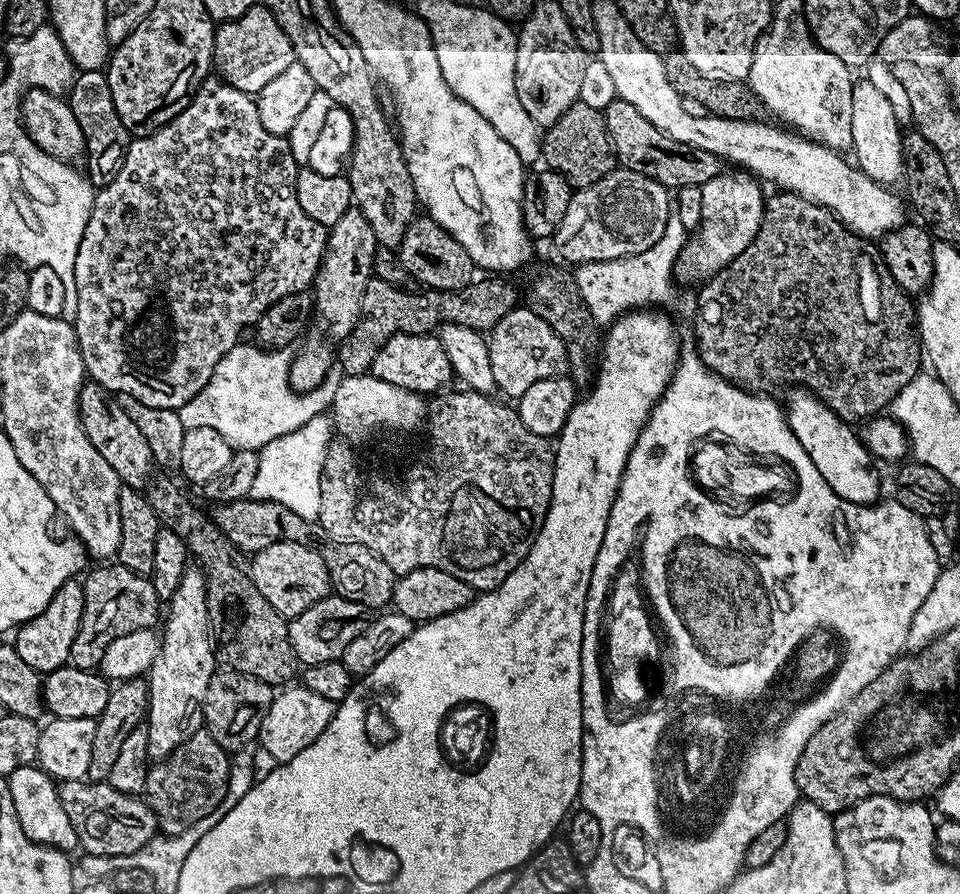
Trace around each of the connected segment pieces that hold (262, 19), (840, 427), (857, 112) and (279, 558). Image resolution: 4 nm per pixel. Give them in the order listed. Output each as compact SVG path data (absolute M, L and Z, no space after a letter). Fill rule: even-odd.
M253 3L246 14L233 20L225 20L216 28L212 62L220 79L238 90L255 94L268 85L286 66L294 63L296 55L290 46L290 38L278 26L274 14L263 3Z
M799 386L793 387L786 404L786 423L791 432L796 435L802 450L814 462L818 474L846 502L855 504L874 504L881 499L880 476L876 473L877 465L874 457L864 445L863 439L858 435L849 421L844 420L834 410L830 410L816 397L813 392Z
M860 78L852 85L852 101L854 102L854 118L852 119L852 146L851 151L856 152L855 163L874 182L885 186L895 185L895 180L905 175L905 152L902 139L902 126L896 121L894 110L890 102L882 95L878 86L871 84L867 78Z
M298 542L274 543L253 553L249 566L249 576L258 588L258 592L266 598L266 602L277 610L284 619L292 619L331 593L332 587L328 570L320 554L308 546Z

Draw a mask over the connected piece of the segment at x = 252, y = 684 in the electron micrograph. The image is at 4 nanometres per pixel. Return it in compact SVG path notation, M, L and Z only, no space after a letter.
M227 666L217 667L210 678L204 699L204 728L214 738L214 742L226 750L247 749L248 743L251 740L253 743L259 737L262 718L266 718L266 710L270 710L273 695L273 685Z

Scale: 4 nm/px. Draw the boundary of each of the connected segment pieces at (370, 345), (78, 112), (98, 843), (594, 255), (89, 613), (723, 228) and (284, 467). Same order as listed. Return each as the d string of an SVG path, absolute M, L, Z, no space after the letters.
M373 278L369 280L364 287L362 302L360 303L360 317L355 326L350 330L350 334L345 340L339 341L338 344L338 368L344 376L363 376L371 369L374 358L378 350L394 334L405 332L406 334L432 334L439 329L441 324L457 324L473 328L475 332L484 334L506 314L510 314L518 306L516 300L516 288L511 284L508 278L476 278L471 284L465 286L457 292L437 292L431 290L418 290L420 292L407 292L404 288L395 288L388 280L379 280Z
M103 71L83 72L71 81L72 89L66 94L66 101L85 138L84 156L88 160L86 175L93 187L105 188L114 178L118 178L118 170L122 170L122 162L126 158L126 150L130 143L130 133L122 126L122 118L118 118L118 110L114 106L114 98L110 94L108 77Z
M90 779L61 780L60 801L74 834L78 834L78 845L90 855L128 855L151 844L158 834L156 815L150 810L147 800L139 795L123 792L113 784L96 783Z
M617 166L598 182L573 191L550 240L556 243L556 252L565 261L560 260L568 266L641 254L661 238L669 209L669 189L654 182L654 178L646 178L646 174Z
M119 562L101 564L104 564L101 568L94 569L92 573L89 571L83 577L84 596L82 592L78 623L74 628L76 637L73 638L72 644L70 640L67 645L71 667L87 672L99 669L102 654L106 654L106 646L110 646L114 638L122 638L122 634L134 634L134 630L143 628L155 629L162 616L162 601L149 577L139 576L137 572Z
M721 174L700 186L702 192L701 224L683 246L674 266L677 281L694 280L704 275L716 275L734 260L757 236L764 220L766 194L755 179L735 180Z
M325 414L306 422L306 426L298 426L298 430L290 434L282 434L282 438L274 438L274 442L259 449L258 475L254 477L251 499L278 502L286 506L286 510L294 510L298 518L319 521L322 506L320 483L324 473L324 459L328 456L330 441L333 439L332 432L332 417Z

